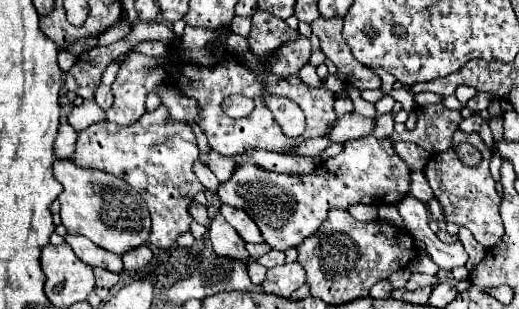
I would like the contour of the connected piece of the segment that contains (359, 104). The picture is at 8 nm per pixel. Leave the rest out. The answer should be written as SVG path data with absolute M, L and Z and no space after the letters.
M349 93L349 97L351 97L353 105L355 105L355 113L359 113L359 115L363 115L363 117L371 117L371 119L377 115L375 105L369 103L369 101L365 101L361 95L353 95L353 93Z

